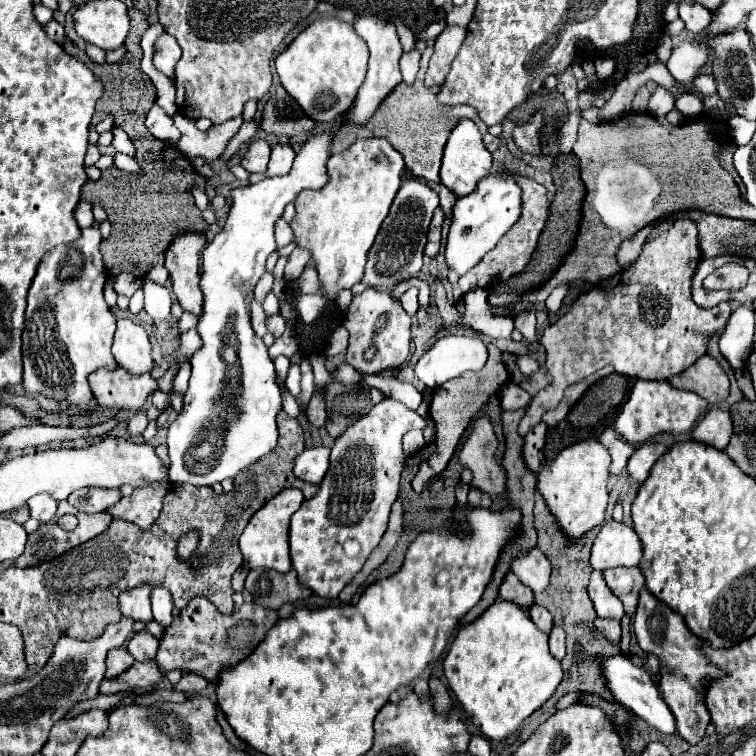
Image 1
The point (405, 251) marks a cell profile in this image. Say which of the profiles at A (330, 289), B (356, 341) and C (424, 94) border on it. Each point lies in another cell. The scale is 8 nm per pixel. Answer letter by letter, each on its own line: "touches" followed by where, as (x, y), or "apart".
A: touches (380, 228)
B: touches (379, 289)
C: touches (415, 175)

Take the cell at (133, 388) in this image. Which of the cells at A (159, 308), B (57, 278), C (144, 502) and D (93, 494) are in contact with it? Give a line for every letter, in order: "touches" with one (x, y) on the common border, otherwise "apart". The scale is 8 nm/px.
A: apart
B: touches (88, 380)
C: apart
D: apart

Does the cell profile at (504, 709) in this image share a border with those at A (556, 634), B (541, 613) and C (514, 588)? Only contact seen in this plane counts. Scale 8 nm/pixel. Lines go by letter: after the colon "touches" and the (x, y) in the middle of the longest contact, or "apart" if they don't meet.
A: touches (550, 650)
B: touches (535, 623)
C: touches (513, 602)

